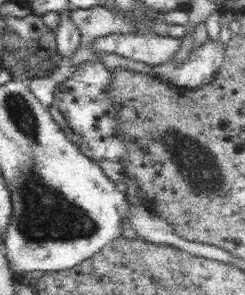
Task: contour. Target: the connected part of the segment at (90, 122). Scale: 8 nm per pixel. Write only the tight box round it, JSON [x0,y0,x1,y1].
[59,61,125,161]

